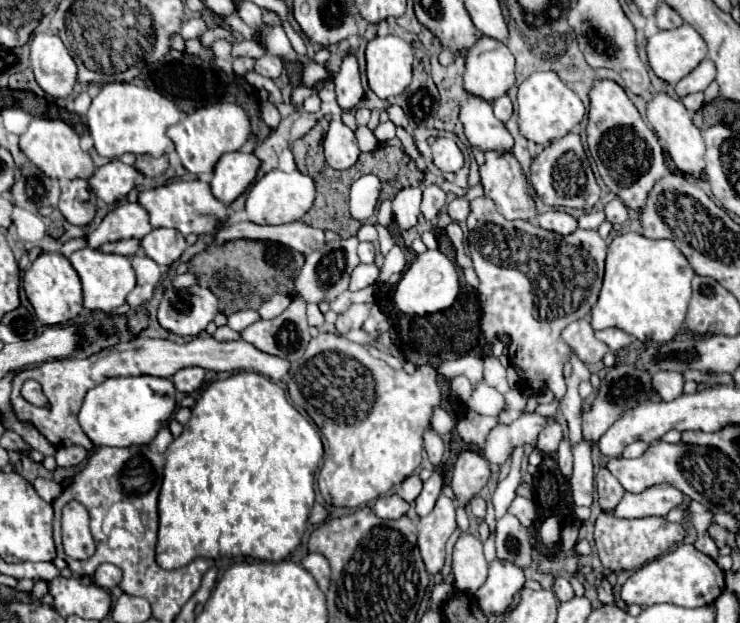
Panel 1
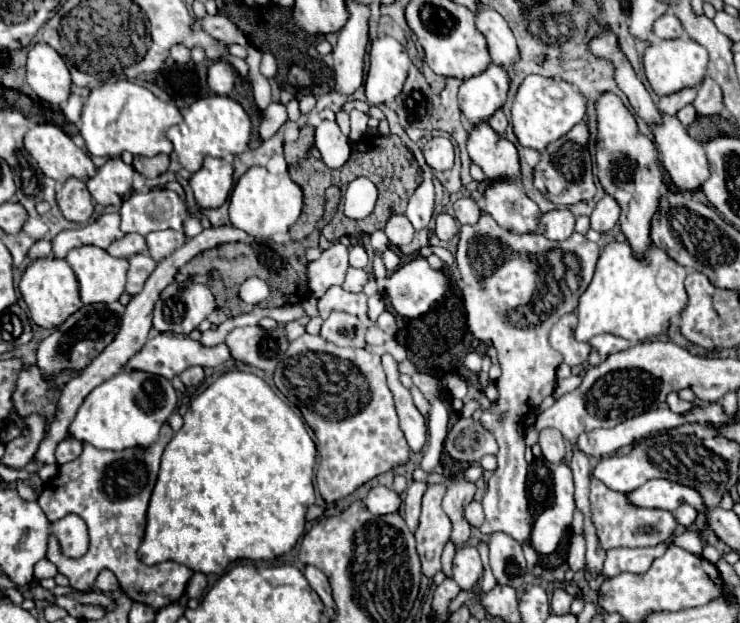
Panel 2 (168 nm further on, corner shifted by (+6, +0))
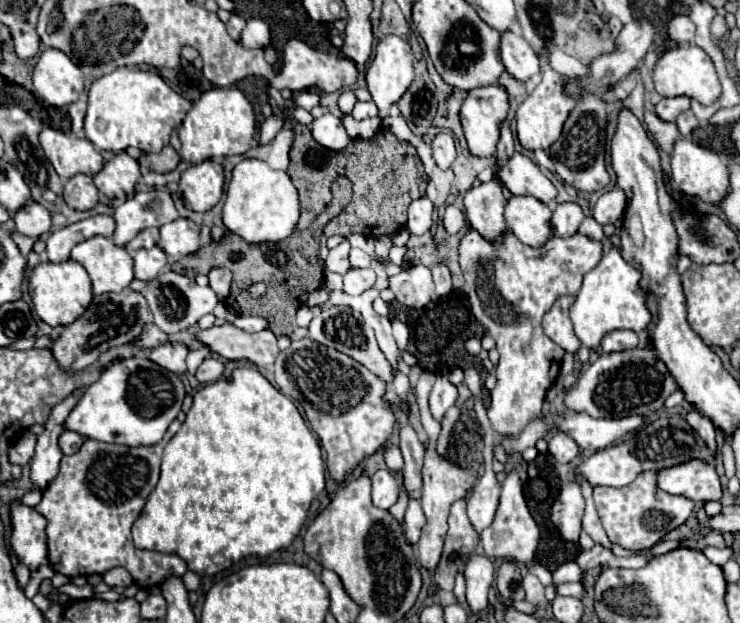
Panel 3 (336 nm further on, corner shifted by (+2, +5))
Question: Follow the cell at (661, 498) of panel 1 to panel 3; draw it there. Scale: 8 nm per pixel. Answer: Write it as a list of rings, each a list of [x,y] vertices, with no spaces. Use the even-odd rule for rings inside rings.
[[[690,459],[658,473],[658,487],[672,495],[684,495],[692,501],[720,501],[720,479],[712,463]]]

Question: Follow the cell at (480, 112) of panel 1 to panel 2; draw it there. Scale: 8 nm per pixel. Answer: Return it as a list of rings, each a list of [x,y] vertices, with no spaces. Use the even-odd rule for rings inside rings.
[[[488,122],[470,126],[468,130],[468,154],[474,164],[478,164],[488,180],[498,180],[502,176],[520,178],[518,152],[512,142],[496,134]]]

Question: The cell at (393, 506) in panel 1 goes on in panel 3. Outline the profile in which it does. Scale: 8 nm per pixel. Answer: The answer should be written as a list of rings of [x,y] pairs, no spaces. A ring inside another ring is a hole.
[[[388,469],[372,475],[372,501],[376,507],[390,509],[398,499],[398,491],[400,487]]]

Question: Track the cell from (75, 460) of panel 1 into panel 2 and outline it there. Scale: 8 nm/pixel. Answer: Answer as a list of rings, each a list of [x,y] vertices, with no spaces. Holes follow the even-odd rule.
[[[68,436],[64,438],[58,446],[56,446],[56,460],[58,464],[66,464],[66,462],[72,462],[74,458],[78,458],[82,454],[82,442]]]

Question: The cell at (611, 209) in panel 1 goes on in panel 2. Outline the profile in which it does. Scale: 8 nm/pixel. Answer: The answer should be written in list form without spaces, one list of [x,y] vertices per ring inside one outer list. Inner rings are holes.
[[[604,196],[598,204],[596,204],[596,208],[594,208],[594,212],[590,214],[590,226],[596,230],[596,232],[608,232],[608,230],[612,230],[614,226],[616,226],[616,222],[618,222],[618,216],[620,216],[620,206],[618,206],[618,202],[612,198],[612,196]]]

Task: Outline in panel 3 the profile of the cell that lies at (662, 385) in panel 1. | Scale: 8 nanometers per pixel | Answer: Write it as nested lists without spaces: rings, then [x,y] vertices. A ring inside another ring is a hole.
[[[690,411],[688,415],[686,415],[686,421],[692,425],[692,429],[702,437],[702,441],[708,445],[708,449],[710,451],[718,451],[718,445],[716,445],[716,429],[714,429],[714,425],[712,425],[712,421],[710,419],[706,419],[706,417],[702,417],[698,411]]]

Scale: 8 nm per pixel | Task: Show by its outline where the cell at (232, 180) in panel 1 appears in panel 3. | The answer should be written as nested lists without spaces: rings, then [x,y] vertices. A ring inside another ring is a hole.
[[[204,161],[200,165],[188,167],[180,181],[178,193],[186,209],[208,211],[212,209],[224,193],[224,169],[220,163]]]

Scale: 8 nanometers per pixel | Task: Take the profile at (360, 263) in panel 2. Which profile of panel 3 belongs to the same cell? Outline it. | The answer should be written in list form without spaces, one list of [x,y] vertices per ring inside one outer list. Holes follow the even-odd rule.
[[[352,249],[350,251],[350,265],[352,267],[370,267],[370,263],[372,263],[372,259],[364,253],[364,251],[360,251],[360,249]]]

